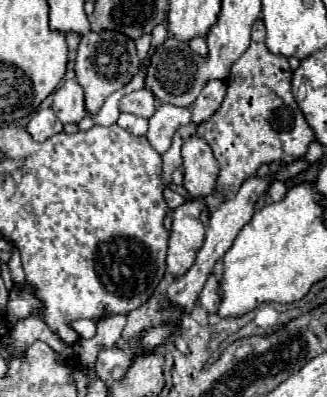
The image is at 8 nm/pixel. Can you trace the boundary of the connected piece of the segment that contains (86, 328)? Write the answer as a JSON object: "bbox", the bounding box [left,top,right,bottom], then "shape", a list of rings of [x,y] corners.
{"bbox":[72,320,96,338],"shape":[[[74,320],[72,328],[78,332],[80,338],[88,338],[88,334],[96,334],[96,322],[94,320]]]}

